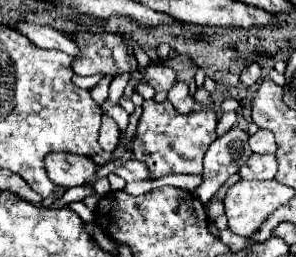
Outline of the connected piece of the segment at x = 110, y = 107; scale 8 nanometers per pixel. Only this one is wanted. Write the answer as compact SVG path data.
M108 98L101 107L103 113L114 118L120 128L120 131L124 133L127 129L127 125L129 124L130 115L120 106L110 103Z

